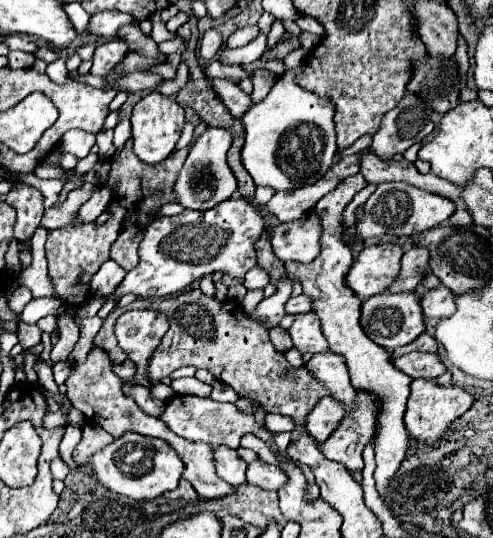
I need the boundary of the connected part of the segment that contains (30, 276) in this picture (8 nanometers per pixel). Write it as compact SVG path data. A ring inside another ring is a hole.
M37 227L33 237L31 237L31 265L21 271L19 283L29 287L33 291L33 297L55 297L55 287L49 281L47 273L47 259L45 259L45 239L47 239L47 229Z

